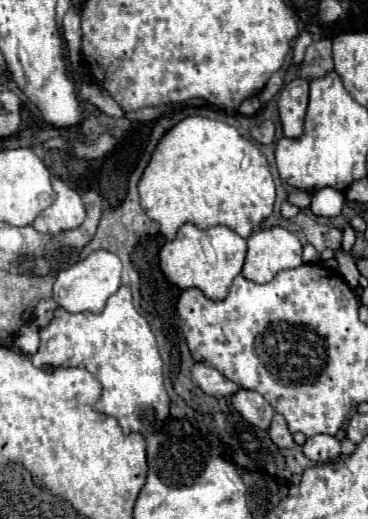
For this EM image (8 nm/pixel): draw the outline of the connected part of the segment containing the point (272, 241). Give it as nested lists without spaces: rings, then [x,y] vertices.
[[[281,226],[257,230],[247,238],[247,258],[241,274],[257,284],[271,282],[281,270],[303,264],[301,242]]]

